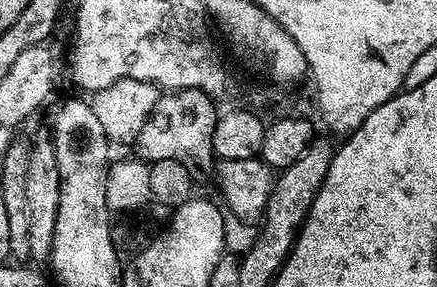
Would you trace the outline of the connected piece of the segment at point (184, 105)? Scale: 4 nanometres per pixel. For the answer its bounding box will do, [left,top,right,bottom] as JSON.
[135,89,218,173]

